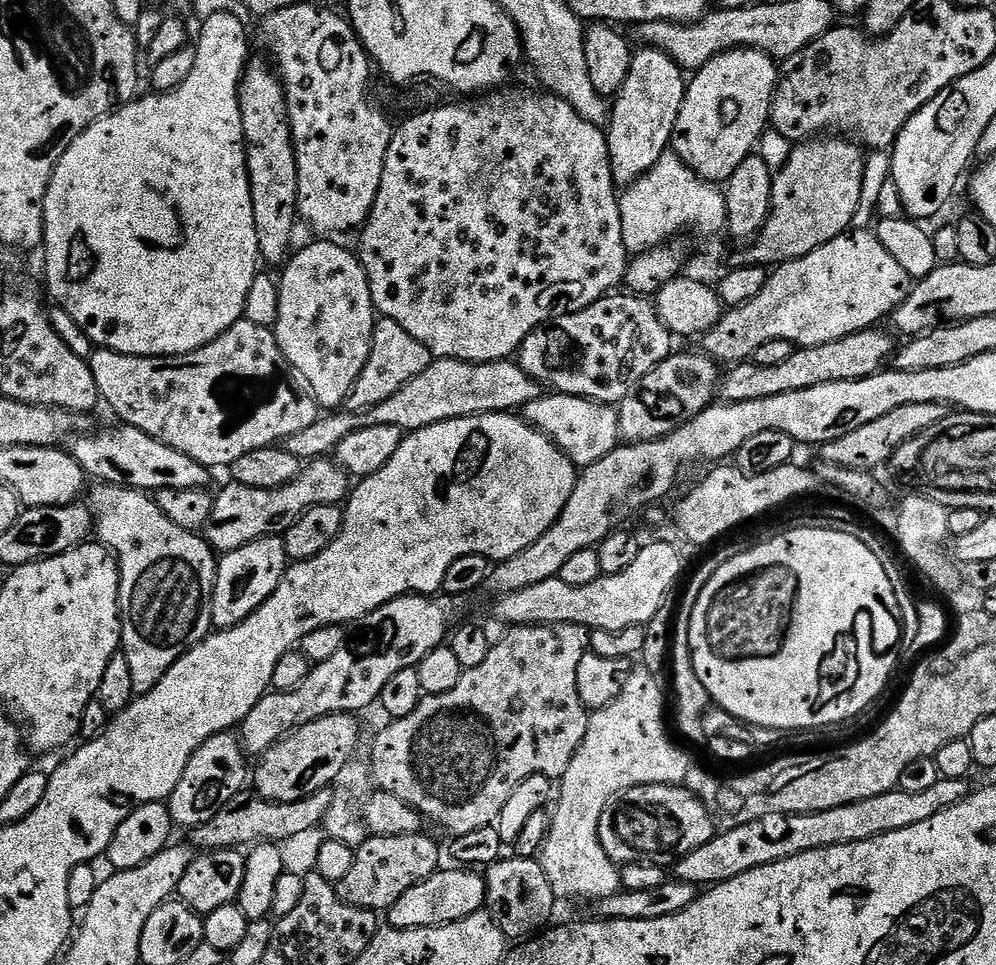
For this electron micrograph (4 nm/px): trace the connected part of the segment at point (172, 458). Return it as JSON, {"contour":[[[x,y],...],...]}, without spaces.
{"contour":[[[116,427],[120,428],[108,428],[93,436],[77,435],[71,441],[72,457],[76,459],[78,466],[82,466],[85,477],[92,479],[93,476],[96,482],[104,486],[123,486],[152,494],[162,488],[190,490],[209,487],[209,468],[202,462],[194,462],[190,454],[182,454],[182,450],[174,450],[137,428]]]}

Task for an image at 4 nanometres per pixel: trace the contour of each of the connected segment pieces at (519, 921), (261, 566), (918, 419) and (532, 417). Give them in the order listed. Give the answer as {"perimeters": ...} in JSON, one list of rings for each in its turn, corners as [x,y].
{"perimeters":[[[[517,855],[511,859],[501,858],[488,865],[484,876],[488,895],[486,908],[500,925],[501,937],[509,941],[512,939],[512,942],[523,942],[545,931],[553,923],[552,911],[556,908],[558,892],[550,878],[546,878],[546,870],[539,859],[527,860]]],[[[279,535],[263,536],[246,546],[238,546],[238,550],[225,552],[219,557],[216,566],[216,584],[212,587],[212,627],[216,630],[232,628],[236,624],[241,624],[248,615],[258,611],[278,590],[278,582],[282,582],[284,571],[290,567],[290,561],[286,554],[286,546]]],[[[919,404],[918,406],[898,406],[898,410],[890,410],[890,414],[882,414],[882,418],[874,418],[874,422],[866,422],[866,426],[858,426],[858,430],[850,430],[850,434],[842,438],[834,438],[834,442],[819,445],[820,460],[842,468],[853,468],[859,472],[876,470],[879,464],[887,465],[893,452],[902,446],[902,442],[912,440],[919,434],[934,427],[942,418],[950,414],[946,404]]],[[[561,392],[541,395],[539,400],[531,400],[522,409],[522,418],[532,428],[537,428],[548,440],[554,441],[560,451],[565,452],[577,469],[589,468],[598,458],[606,458],[615,448],[620,447],[620,413],[613,405],[599,404],[596,400],[587,400],[585,396],[567,396]]]]}

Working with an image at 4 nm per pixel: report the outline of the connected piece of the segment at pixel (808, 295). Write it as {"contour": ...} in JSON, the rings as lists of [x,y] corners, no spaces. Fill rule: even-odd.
{"contour":[[[849,230],[826,242],[826,246],[818,246],[818,250],[779,265],[769,275],[766,286],[762,286],[760,293],[750,303],[728,308],[718,323],[704,333],[703,351],[721,365],[731,366],[751,358],[762,342],[785,340],[797,348],[813,348],[828,342],[838,342],[850,334],[879,325],[883,316],[884,319],[891,317],[913,287],[914,282],[906,270],[902,270],[902,266],[898,266],[898,262],[886,251],[886,246],[878,242],[875,231]]]}

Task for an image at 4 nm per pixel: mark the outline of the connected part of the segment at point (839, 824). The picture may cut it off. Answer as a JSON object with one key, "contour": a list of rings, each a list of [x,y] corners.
{"contour":[[[942,778],[938,782],[934,782],[934,786],[930,786],[930,790],[922,790],[918,794],[906,794],[893,790],[862,802],[834,806],[834,810],[803,812],[802,814],[766,814],[754,822],[746,822],[746,826],[721,831],[713,836],[710,842],[706,842],[706,846],[698,846],[698,850],[679,857],[674,865],[674,871],[676,871],[674,876],[675,879],[682,882],[697,886],[711,886],[726,882],[730,878],[738,878],[738,874],[746,874],[746,870],[754,870],[758,866],[766,866],[770,862],[782,862],[782,858],[794,858],[794,854],[802,854],[806,850],[866,842],[870,838],[885,836],[894,830],[906,830],[906,826],[918,826],[918,822],[926,822],[926,818],[934,818],[934,814],[942,814],[942,810],[950,810],[950,806],[958,806],[967,800],[970,795],[968,783],[967,779],[945,780]]]}

